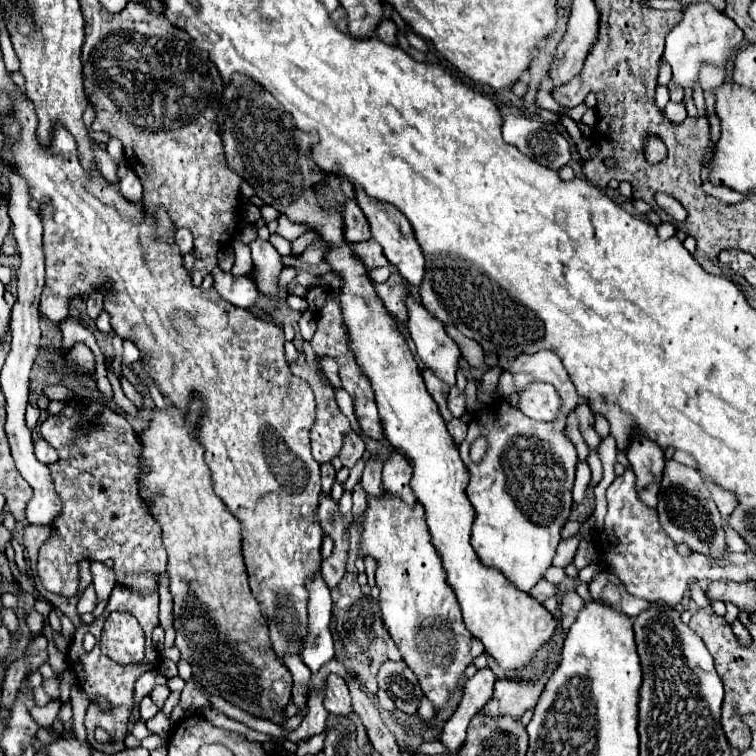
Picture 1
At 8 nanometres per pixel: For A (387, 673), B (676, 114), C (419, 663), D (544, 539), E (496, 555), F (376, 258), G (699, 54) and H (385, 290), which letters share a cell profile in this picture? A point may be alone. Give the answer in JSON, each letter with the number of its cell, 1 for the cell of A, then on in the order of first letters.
{"A":1,"B":2,"C":3,"D":4,"E":4,"F":5,"G":6,"H":7}

